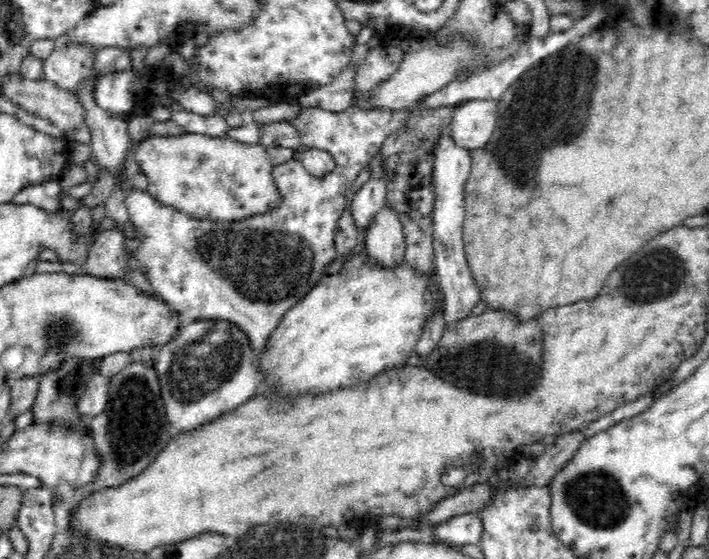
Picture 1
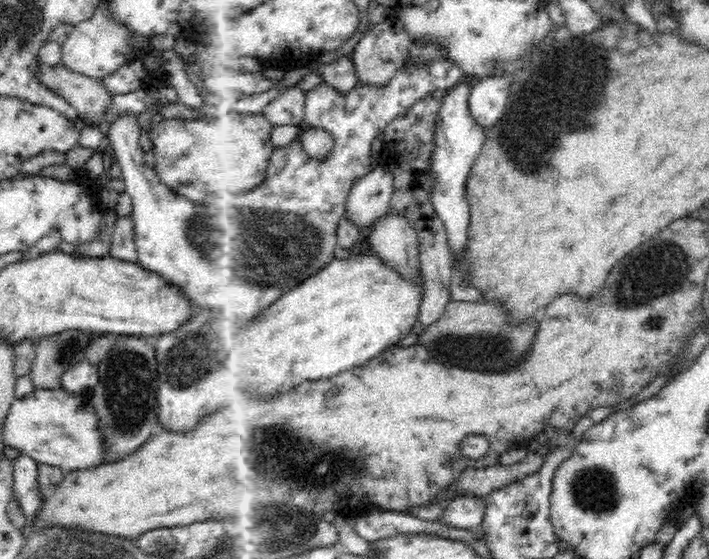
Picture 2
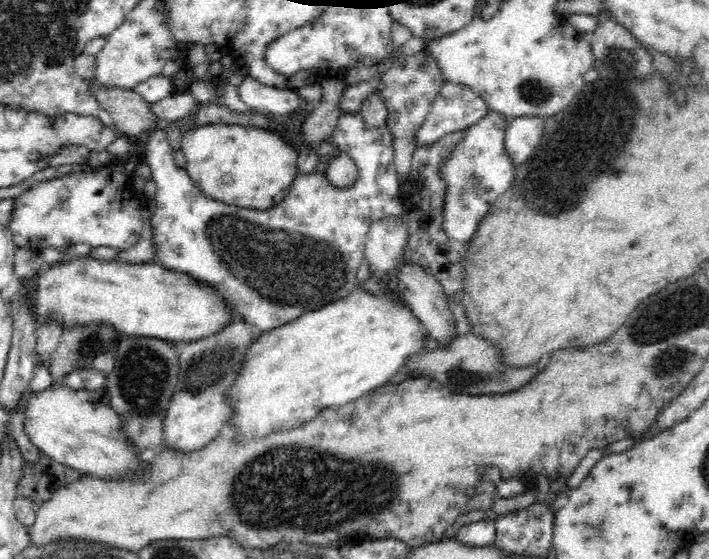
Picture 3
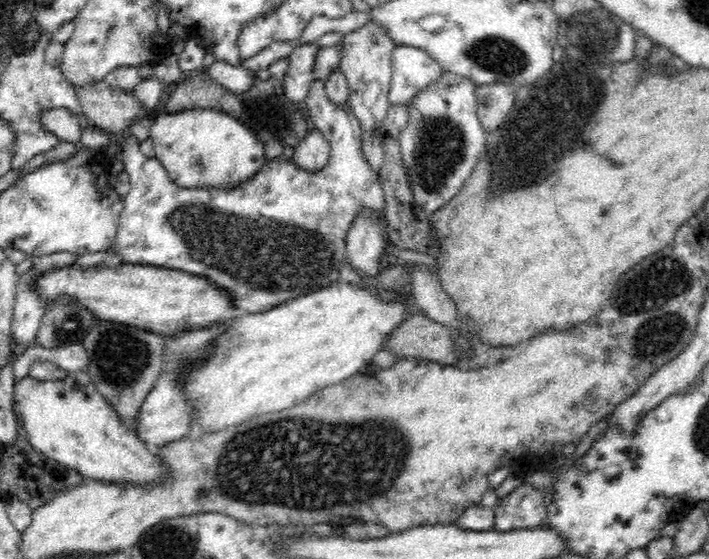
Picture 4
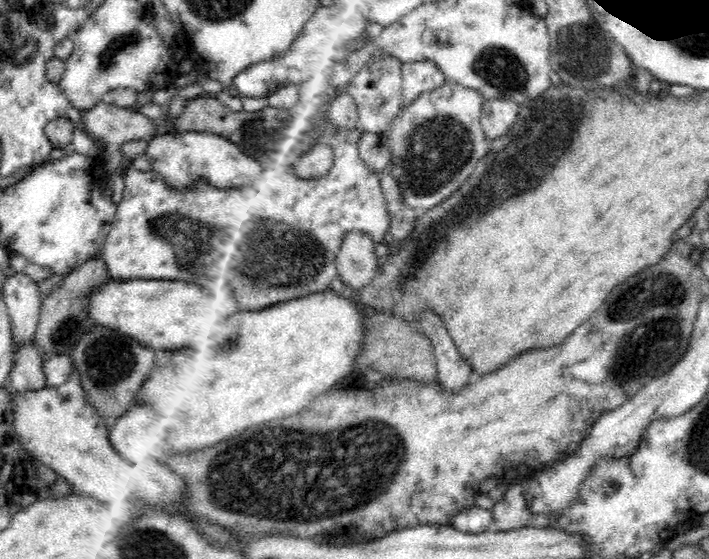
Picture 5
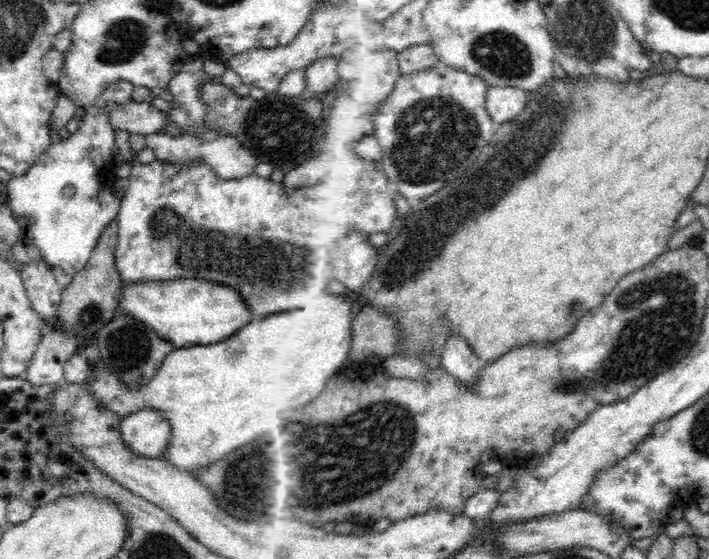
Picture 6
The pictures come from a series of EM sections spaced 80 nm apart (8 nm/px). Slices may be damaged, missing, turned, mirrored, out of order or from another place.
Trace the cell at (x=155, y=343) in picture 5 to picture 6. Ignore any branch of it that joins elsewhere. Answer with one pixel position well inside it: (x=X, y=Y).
(x=190, y=313)

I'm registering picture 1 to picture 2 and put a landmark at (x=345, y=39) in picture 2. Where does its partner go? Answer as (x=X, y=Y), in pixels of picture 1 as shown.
(x=336, y=69)

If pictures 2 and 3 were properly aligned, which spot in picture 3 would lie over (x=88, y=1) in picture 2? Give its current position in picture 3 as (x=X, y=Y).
(x=122, y=10)

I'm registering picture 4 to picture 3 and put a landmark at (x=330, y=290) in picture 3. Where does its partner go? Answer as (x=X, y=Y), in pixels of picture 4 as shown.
(x=316, y=272)

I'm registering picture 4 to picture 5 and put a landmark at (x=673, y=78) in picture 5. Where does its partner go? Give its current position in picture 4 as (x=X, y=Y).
(x=689, y=59)

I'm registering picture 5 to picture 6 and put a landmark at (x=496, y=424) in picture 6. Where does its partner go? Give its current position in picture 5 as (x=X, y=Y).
(x=491, y=443)

